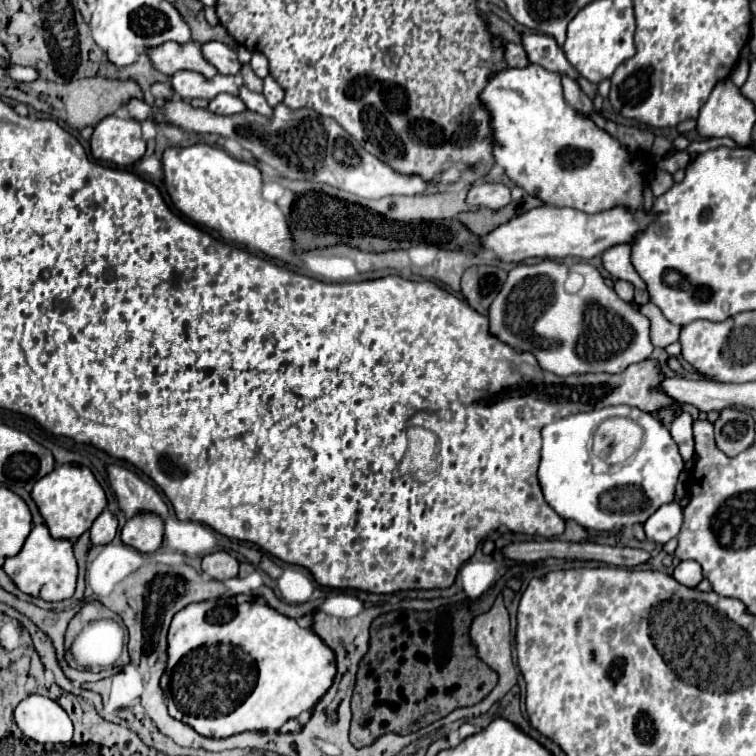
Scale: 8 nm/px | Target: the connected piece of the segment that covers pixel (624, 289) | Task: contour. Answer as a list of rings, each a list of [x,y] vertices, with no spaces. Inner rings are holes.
[[[616,281],[614,283],[614,291],[618,293],[620,299],[624,299],[626,303],[632,303],[632,299],[634,299],[634,285],[630,281]]]

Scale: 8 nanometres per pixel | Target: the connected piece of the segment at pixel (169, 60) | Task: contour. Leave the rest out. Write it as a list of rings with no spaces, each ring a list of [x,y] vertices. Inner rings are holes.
[[[166,41],[164,45],[154,45],[152,49],[146,49],[146,55],[150,57],[152,67],[164,75],[174,75],[182,69],[198,71],[204,77],[214,77],[218,73],[216,67],[202,57],[196,43],[180,45],[176,41]]]

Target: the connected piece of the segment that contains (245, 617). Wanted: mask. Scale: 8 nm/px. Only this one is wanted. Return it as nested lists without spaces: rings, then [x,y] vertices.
[[[222,597],[216,601],[192,603],[174,615],[170,631],[168,631],[168,667],[164,673],[164,679],[166,679],[164,687],[170,693],[168,711],[174,719],[190,725],[194,731],[198,731],[204,737],[220,739],[220,737],[230,737],[230,735],[244,733],[244,731],[278,731],[288,719],[294,719],[302,711],[312,709],[316,705],[316,701],[320,701],[320,697],[324,697],[324,693],[330,689],[334,677],[336,677],[336,655],[332,653],[332,649],[312,629],[300,627],[296,623],[296,619],[284,617],[282,613],[276,613],[276,609],[268,607],[266,603],[242,601],[236,597]]]

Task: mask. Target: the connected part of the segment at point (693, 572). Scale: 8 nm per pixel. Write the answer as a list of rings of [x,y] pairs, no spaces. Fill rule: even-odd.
[[[680,561],[680,565],[674,569],[674,579],[686,587],[696,587],[702,577],[702,567],[696,561]]]

